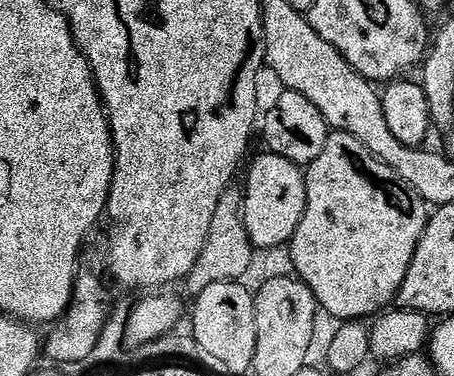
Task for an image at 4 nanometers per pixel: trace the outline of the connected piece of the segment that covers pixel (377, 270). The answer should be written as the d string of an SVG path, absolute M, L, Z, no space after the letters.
M331 133L329 140L326 142L324 152L320 152L320 156L316 156L316 160L305 167L304 173L306 176L304 216L296 228L294 237L288 243L290 258L294 261L293 273L301 278L306 283L306 287L314 293L314 298L318 301L319 307L325 313L327 310L332 317L338 318L337 320L366 320L369 314L369 318L382 314L397 299L400 284L404 284L404 276L408 276L412 256L416 256L416 248L426 231L428 221L427 202L404 180L400 180L400 176L396 176L396 172L392 172L392 168L388 168L388 164L384 164L376 156L372 156L372 152L368 152L368 148L364 148L364 144L360 144L360 140L356 140L356 136L351 134Z

